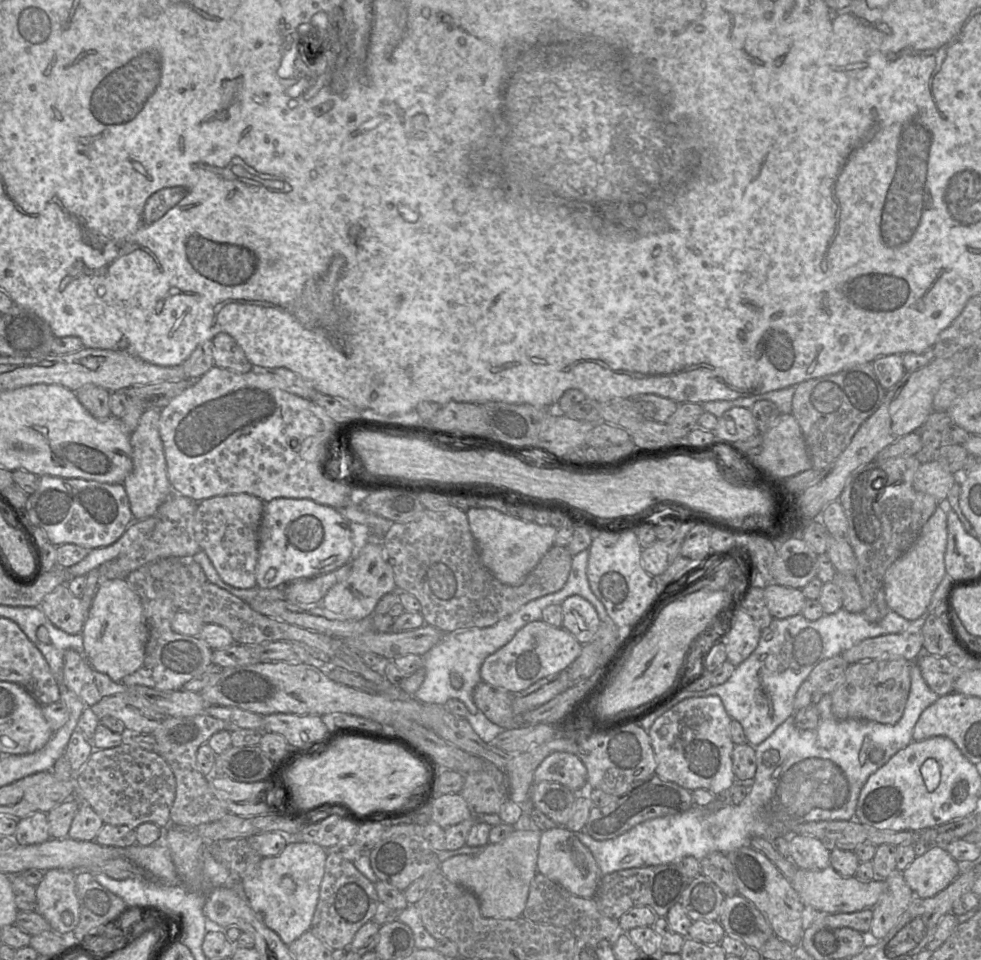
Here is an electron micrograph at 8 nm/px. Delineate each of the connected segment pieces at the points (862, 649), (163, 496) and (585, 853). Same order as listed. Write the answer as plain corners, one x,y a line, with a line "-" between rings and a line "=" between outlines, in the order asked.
918,633
884,634
867,638
841,653
848,663
875,659
885,656
901,656
915,661
923,653
923,637
=
145,409
137,428
130,435
133,469
123,481
123,485
135,520
153,517
159,506
174,492
168,479
163,443
159,434
160,410
=
565,826
542,831
537,855
537,871
558,883
569,893
584,899
593,898
602,877
591,851

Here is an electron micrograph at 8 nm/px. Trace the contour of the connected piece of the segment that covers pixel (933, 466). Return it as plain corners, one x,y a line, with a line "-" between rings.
938,461
921,464
913,479
915,490
932,495
940,502
947,498
952,485
958,481
956,475
946,471

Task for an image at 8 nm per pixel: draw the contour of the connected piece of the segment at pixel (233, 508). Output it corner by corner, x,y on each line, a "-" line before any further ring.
246,493
216,496
198,502
194,519
196,541
221,579
235,588
251,589
257,585
258,530
264,504
259,498

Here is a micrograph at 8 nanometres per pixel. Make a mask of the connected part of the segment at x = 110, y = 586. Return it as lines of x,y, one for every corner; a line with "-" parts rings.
126,579
101,581
81,634
86,660
96,671
106,674
114,682
121,682
141,667
148,641
148,627
140,597

